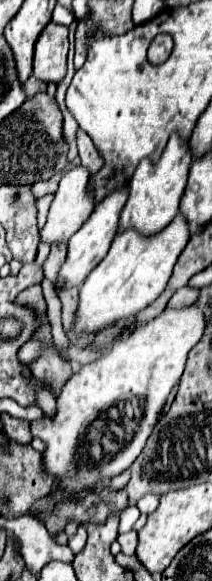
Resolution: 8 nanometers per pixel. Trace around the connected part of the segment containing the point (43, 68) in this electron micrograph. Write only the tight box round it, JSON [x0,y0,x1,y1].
[33,22,69,82]

